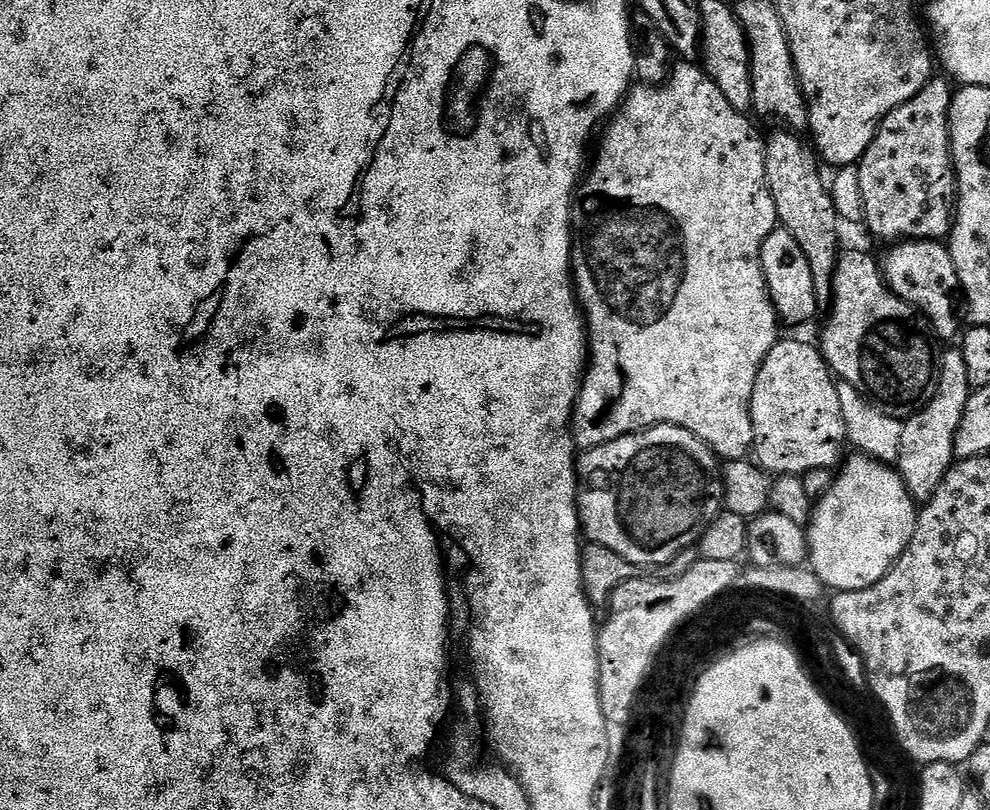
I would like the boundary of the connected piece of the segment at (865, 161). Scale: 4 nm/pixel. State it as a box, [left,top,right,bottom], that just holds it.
[859,79,956,241]

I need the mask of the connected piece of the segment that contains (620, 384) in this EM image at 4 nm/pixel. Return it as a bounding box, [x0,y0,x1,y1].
[572,62,782,461]

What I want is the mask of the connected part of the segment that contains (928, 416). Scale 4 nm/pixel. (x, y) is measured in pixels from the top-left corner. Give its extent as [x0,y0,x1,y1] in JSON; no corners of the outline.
[898,346,974,502]

